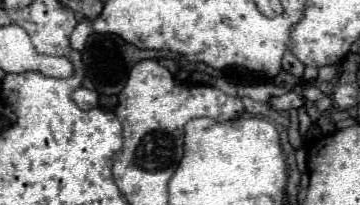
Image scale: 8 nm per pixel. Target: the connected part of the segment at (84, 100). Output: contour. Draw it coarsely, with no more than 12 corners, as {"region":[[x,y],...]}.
{"region":[[85,87],[73,93],[73,101],[83,109],[95,109],[99,95]]}

